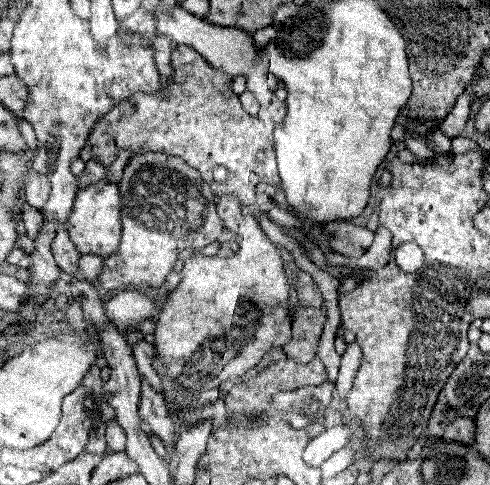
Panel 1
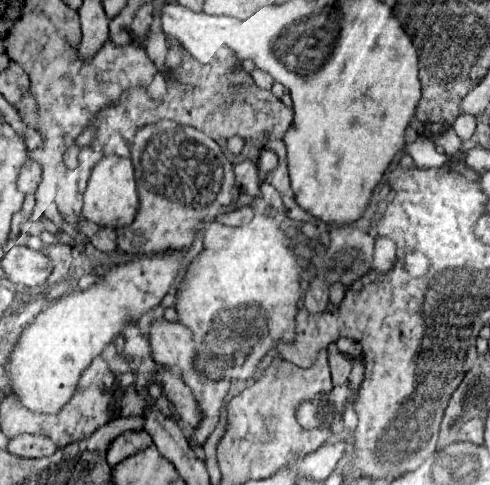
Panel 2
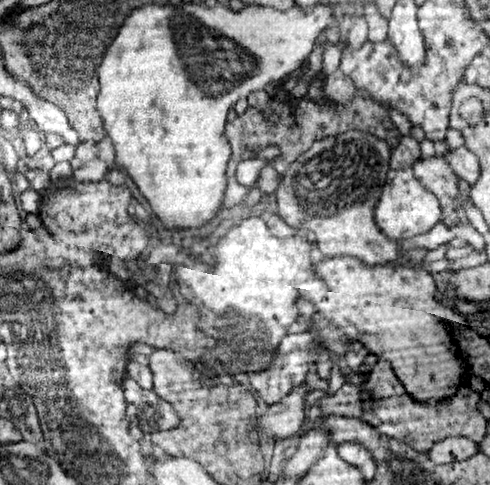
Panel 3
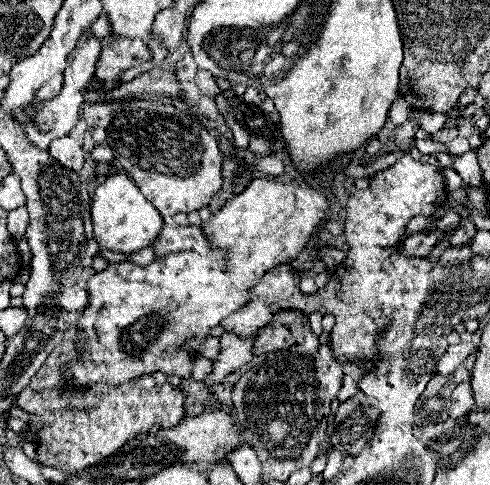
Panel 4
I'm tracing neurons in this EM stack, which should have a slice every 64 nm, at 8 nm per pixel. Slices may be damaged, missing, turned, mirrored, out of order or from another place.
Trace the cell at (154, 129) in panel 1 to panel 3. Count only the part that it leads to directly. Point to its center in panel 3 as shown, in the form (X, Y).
(305, 114)

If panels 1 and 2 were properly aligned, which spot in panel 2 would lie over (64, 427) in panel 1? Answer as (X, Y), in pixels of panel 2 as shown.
(78, 400)

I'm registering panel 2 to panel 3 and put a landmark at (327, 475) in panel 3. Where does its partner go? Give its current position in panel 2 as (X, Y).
(156, 469)

